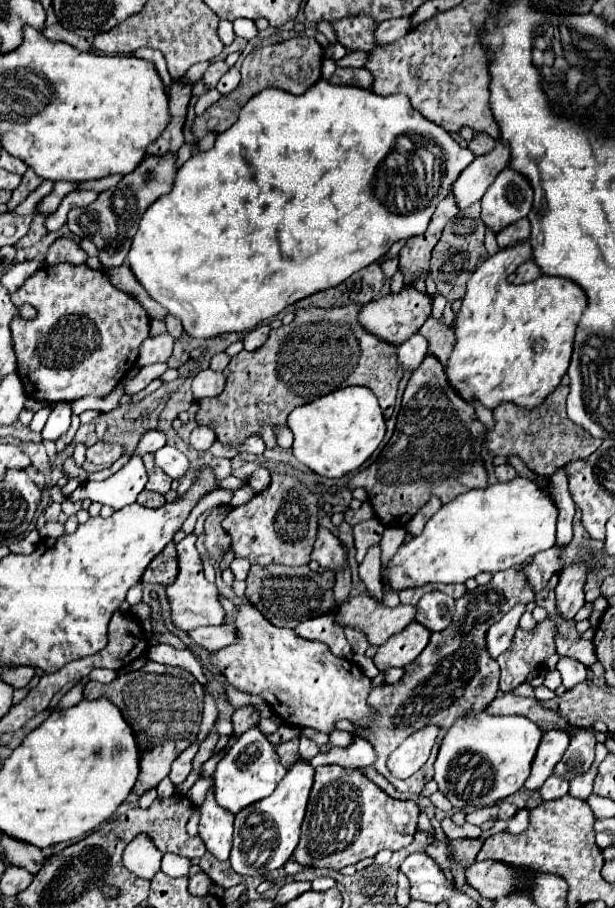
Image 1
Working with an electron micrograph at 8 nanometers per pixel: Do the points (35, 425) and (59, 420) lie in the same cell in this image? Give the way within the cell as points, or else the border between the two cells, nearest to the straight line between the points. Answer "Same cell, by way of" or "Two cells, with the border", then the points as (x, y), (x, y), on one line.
Two cells, with the border (41, 433), (42, 429), (44, 429), (44, 425), (46, 425), (46, 421), (48, 421), (48, 417), (50, 417), (52, 409)

